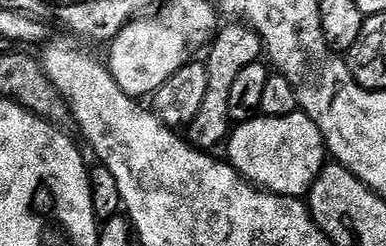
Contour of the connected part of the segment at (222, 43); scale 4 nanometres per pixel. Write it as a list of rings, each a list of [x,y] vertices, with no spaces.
[[[231,21],[231,24],[220,26],[214,39],[206,48],[205,62],[209,73],[209,90],[205,93],[205,101],[197,112],[197,117],[185,128],[185,138],[192,147],[201,151],[214,152],[215,146],[228,138],[233,124],[229,117],[229,92],[236,78],[248,65],[260,62],[264,58],[263,38],[256,35],[246,23]]]

